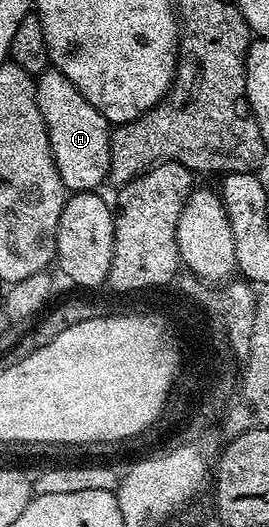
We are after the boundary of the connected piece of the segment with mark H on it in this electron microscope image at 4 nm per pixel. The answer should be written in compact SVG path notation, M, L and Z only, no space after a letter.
M48 68L37 75L36 104L40 108L40 116L44 116L44 128L48 132L48 144L52 148L52 156L56 168L60 172L60 180L67 191L97 191L101 182L107 181L110 172L110 135L111 123L64 76L56 69Z

